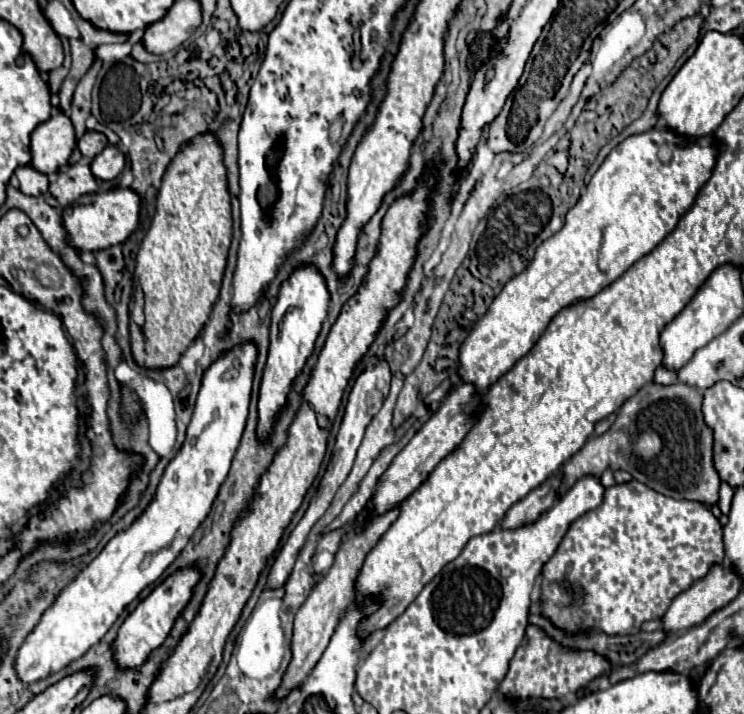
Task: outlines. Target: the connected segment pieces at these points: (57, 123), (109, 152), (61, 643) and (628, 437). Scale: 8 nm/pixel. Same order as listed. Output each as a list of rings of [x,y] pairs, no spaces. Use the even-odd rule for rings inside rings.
[[[55,109],[47,121],[31,133],[31,165],[41,173],[53,173],[67,165],[75,149],[75,131],[71,119]]]
[[[107,145],[93,161],[91,161],[91,171],[97,179],[101,181],[111,181],[115,179],[125,167],[125,155],[113,147],[113,145]]]
[[[247,343],[219,357],[205,371],[185,443],[165,467],[153,501],[129,529],[117,533],[103,547],[103,551],[57,595],[55,605],[45,611],[39,625],[17,653],[15,669],[23,681],[39,681],[47,677],[49,671],[67,667],[91,645],[99,643],[125,607],[145,587],[155,583],[189,543],[195,529],[207,517],[229,473],[231,459],[245,429],[255,357],[255,345]]]
[[[647,383],[619,409],[607,433],[591,437],[585,447],[563,465],[563,485],[559,493],[565,493],[585,475],[601,475],[605,467],[623,469],[631,473],[633,479],[667,497],[715,505],[719,501],[721,479],[717,477],[717,469],[713,469],[713,429],[709,429],[701,417],[701,389],[685,383]]]

